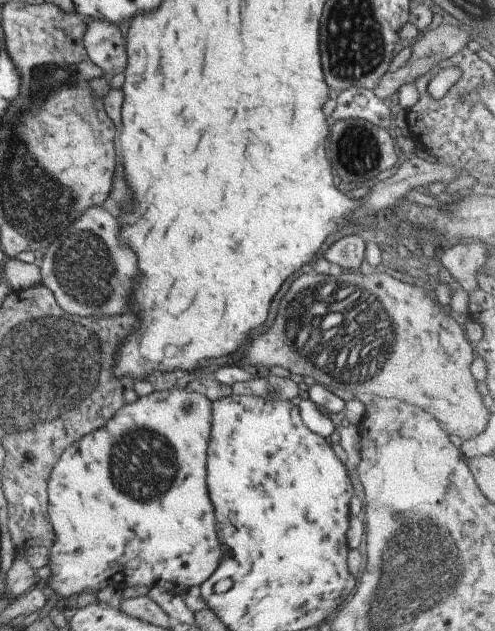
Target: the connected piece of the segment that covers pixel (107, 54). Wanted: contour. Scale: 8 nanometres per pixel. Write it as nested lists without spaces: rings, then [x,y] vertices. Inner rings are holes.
[[[86,19],[85,49],[89,59],[107,75],[113,77],[128,66],[128,55],[125,49],[123,33],[120,25],[101,21],[101,19]]]

